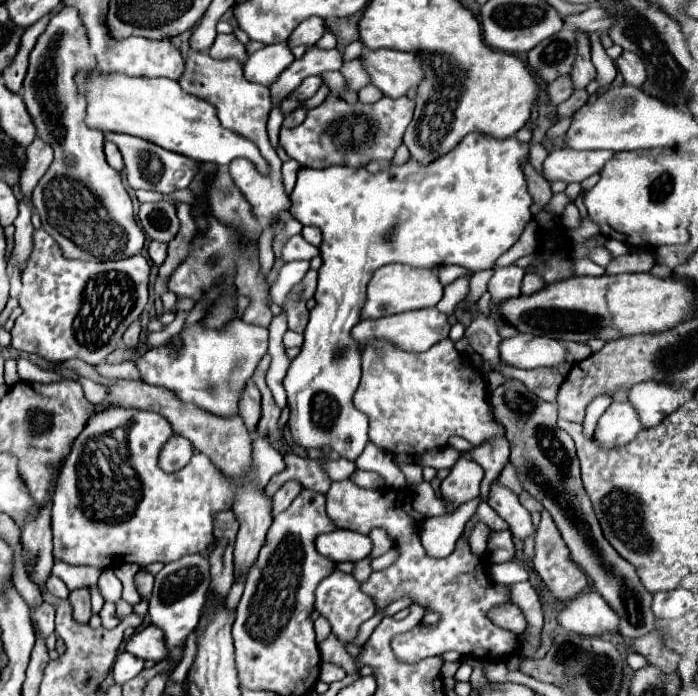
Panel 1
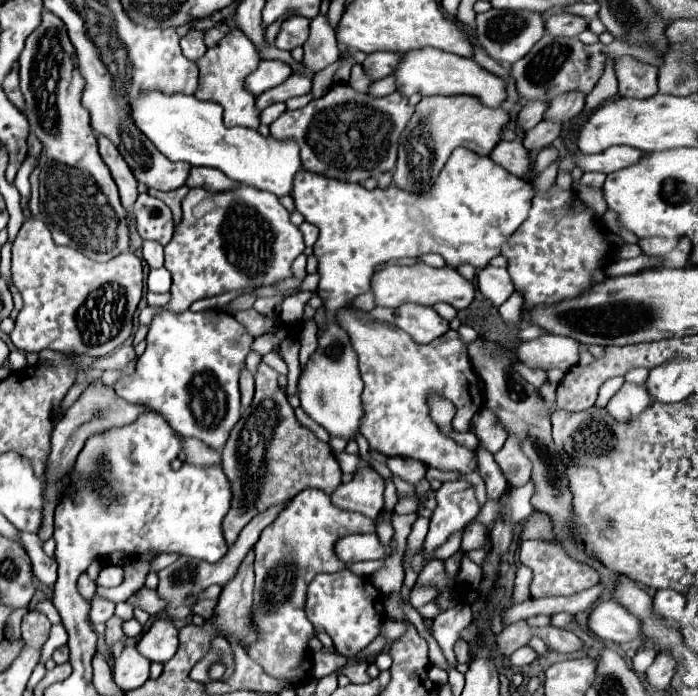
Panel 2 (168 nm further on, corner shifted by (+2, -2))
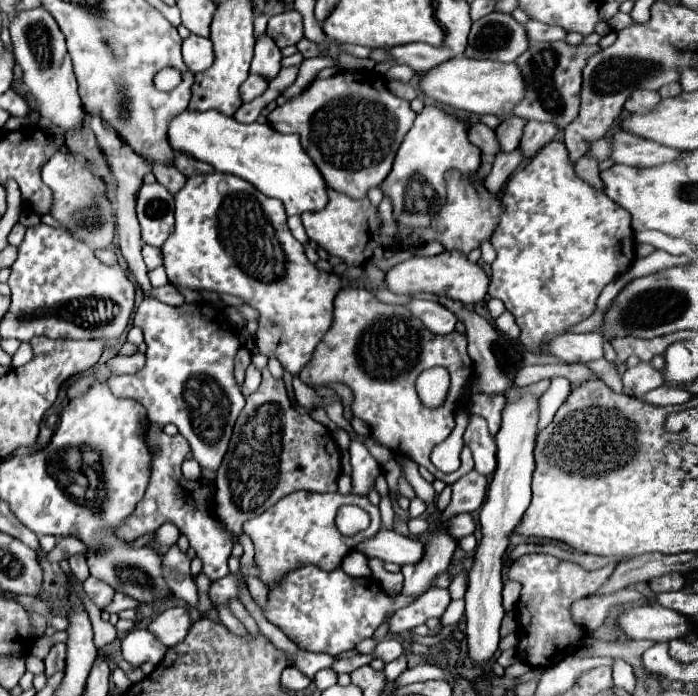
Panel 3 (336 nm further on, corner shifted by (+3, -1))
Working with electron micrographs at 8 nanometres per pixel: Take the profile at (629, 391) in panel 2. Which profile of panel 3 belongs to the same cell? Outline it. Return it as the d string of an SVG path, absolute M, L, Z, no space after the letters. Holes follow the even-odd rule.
M641 361L637 367L627 369L623 375L623 393L629 397L641 397L647 391L661 387L661 385L663 385L661 371L653 369L651 363Z

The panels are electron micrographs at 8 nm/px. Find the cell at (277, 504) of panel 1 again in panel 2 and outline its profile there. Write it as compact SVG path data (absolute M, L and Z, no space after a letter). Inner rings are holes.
M272 506L272 508L264 510L262 514L254 516L254 518L246 524L246 528L240 532L238 540L236 540L236 542L228 548L228 552L226 552L226 554L224 554L218 562L208 564L208 562L202 562L202 560L196 560L196 558L190 558L190 556L180 556L174 564L170 564L168 568L160 570L160 572L158 572L158 576L160 576L158 594L160 594L166 602L168 602L168 606L166 606L164 614L168 614L168 618L172 618L172 620L186 618L188 614L192 614L190 606L194 604L194 596L196 596L198 592L202 592L202 590L204 590L204 588L208 588L210 584L226 586L226 584L230 582L230 578L234 578L234 574L236 574L238 566L242 564L242 560L246 558L248 550L250 550L250 548L258 542L260 532L262 532L268 524L272 524L272 522L274 522L274 518L278 516L278 512L280 512L282 508L284 508L284 506Z

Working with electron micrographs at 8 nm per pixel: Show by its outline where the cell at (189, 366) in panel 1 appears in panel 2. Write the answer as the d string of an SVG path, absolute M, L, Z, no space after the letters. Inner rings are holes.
M160 310L152 318L148 346L134 374L116 380L112 388L122 400L162 414L174 432L222 450L240 418L238 376L252 340L246 328L224 310L186 310L182 314Z

